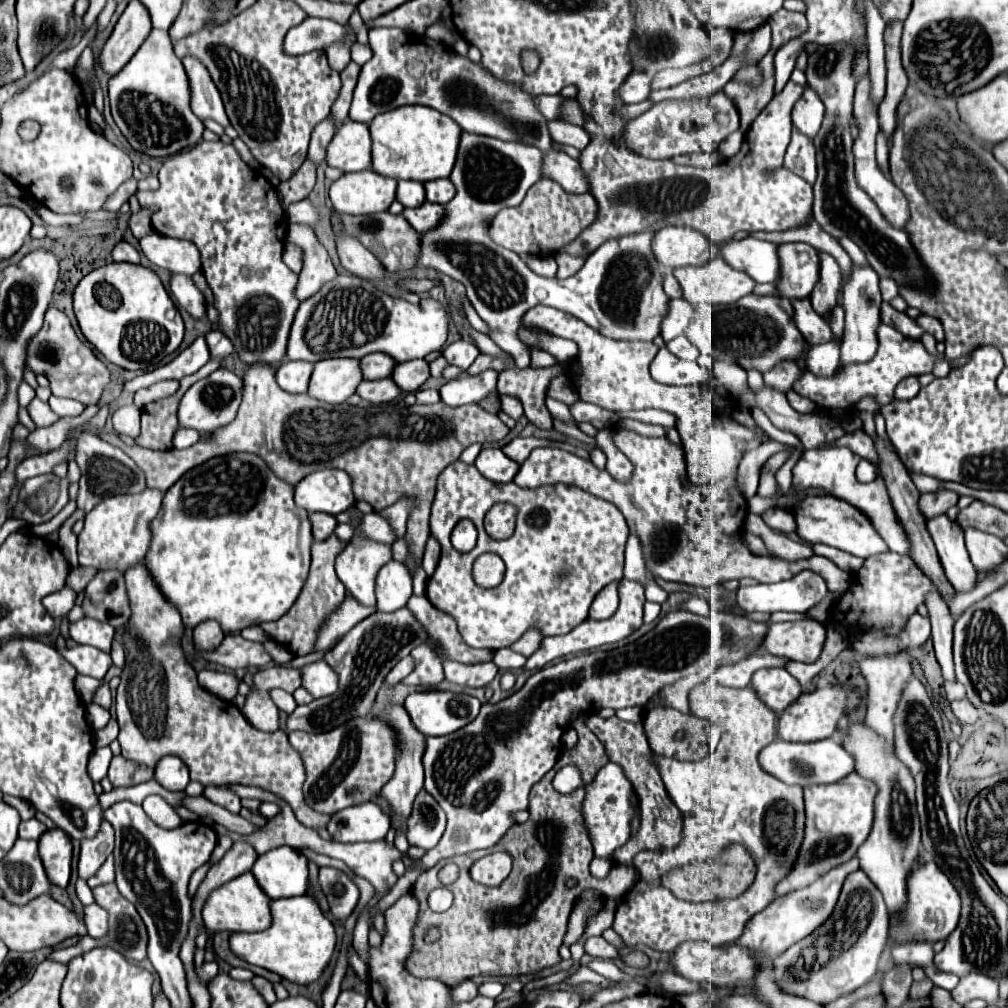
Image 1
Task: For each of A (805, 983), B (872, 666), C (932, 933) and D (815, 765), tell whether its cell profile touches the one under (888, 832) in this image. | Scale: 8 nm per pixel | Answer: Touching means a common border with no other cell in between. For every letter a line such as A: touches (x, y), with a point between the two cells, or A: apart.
A: touches (877, 889)
B: touches (878, 734)
C: touches (907, 892)
D: touches (851, 755)

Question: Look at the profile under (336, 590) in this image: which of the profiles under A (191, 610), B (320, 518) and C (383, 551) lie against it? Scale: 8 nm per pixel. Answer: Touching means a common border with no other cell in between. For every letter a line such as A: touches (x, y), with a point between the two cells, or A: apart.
A: touches (299, 592)
B: touches (324, 539)
C: touches (335, 569)

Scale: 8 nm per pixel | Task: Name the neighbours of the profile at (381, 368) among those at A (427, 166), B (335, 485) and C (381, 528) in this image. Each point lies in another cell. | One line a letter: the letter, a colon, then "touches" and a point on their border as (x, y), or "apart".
A: apart
B: apart
C: apart

